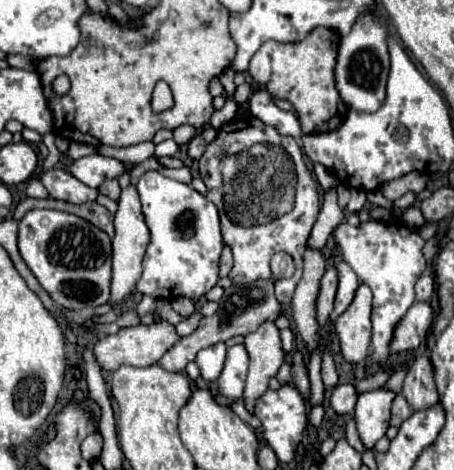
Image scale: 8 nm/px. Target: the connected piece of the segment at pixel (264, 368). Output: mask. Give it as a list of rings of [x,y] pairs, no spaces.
[[[274,322],[260,324],[256,332],[250,332],[250,336],[244,336],[244,346],[250,356],[244,404],[252,412],[254,402],[266,392],[268,380],[276,376],[280,364],[284,362],[284,350]]]

